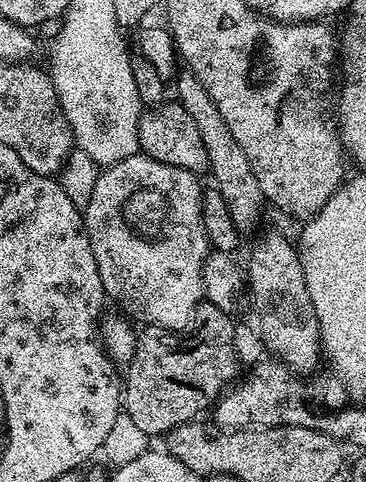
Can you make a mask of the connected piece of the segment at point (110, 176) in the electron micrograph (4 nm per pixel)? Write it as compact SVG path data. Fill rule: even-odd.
M138 154L131 158L123 158L123 162L115 162L108 165L98 175L95 182L95 190L91 194L89 203L84 205L83 219L85 221L85 233L91 242L91 250L95 254L95 266L99 266L99 278L105 287L106 297L118 304L120 311L130 321L145 319L146 325L154 324L163 330L185 330L190 327L193 314L198 304L202 303L205 291L203 290L203 262L210 254L209 239L203 226L203 210L201 209L201 198L203 195L203 184L192 172L183 170L179 166L167 166L163 162L155 162L155 158Z

